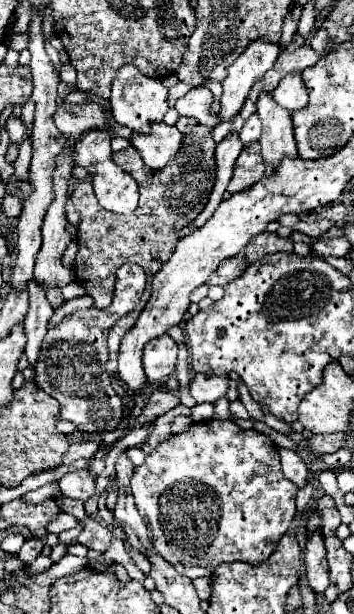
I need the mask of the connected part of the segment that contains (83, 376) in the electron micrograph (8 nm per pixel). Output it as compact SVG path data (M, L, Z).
M122 265L118 269L116 295L110 309L84 309L66 315L62 323L48 329L46 343L42 343L42 355L36 367L38 387L58 399L60 417L72 421L78 431L108 431L118 427L122 419L122 403L110 385L110 375L106 373L108 361L108 329L134 305L140 301L146 287L146 275L138 265Z

